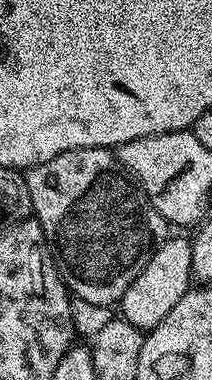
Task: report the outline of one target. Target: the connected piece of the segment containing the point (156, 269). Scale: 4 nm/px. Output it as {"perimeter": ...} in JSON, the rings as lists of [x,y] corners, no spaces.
{"perimeter":[[[171,235],[161,246],[148,258],[144,270],[136,274],[132,286],[124,290],[120,301],[121,319],[132,322],[132,326],[143,330],[149,330],[160,326],[164,318],[184,298],[184,294],[192,287],[192,246],[187,237]]]}

